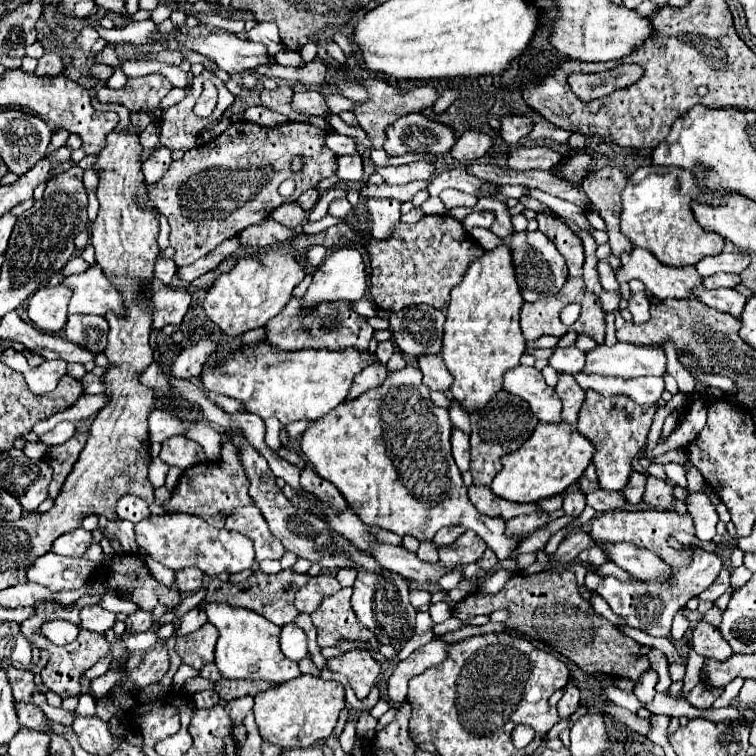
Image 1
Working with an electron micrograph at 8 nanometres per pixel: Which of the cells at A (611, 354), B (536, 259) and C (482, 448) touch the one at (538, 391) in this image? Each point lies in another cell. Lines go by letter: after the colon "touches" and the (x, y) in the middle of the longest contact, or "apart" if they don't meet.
A: apart
B: apart
C: touches (523, 400)

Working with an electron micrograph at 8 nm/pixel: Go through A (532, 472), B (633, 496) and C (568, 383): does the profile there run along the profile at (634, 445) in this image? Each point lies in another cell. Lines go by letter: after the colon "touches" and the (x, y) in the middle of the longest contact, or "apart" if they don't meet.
A: touches (588, 439)
B: touches (627, 481)
C: touches (580, 408)

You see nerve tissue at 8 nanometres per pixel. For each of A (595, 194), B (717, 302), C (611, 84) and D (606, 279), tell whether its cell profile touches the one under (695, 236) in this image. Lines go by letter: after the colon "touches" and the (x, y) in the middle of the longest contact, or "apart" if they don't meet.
A: touches (620, 214)
B: apart
C: apart
D: apart

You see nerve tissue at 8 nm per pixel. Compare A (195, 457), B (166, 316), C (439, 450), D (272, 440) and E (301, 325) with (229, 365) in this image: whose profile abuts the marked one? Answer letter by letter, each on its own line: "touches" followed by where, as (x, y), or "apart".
A: apart
B: apart
C: touches (329, 412)
D: touches (276, 419)
E: touches (313, 348)

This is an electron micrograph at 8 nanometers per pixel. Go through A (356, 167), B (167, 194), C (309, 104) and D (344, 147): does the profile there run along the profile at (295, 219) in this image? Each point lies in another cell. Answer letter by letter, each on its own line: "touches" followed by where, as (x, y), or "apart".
A: apart
B: touches (281, 205)
C: apart
D: apart

